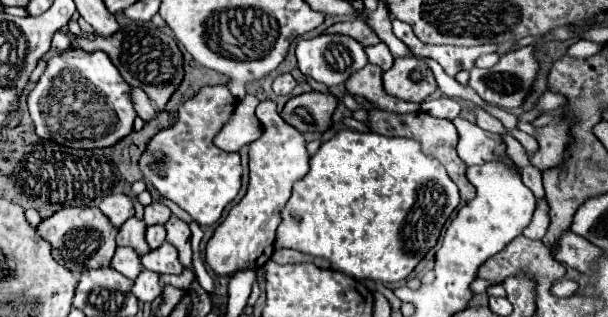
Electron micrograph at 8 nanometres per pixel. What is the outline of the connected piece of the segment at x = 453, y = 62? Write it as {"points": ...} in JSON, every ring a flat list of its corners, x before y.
{"points":[[392,20,394,34,410,48,412,54,422,56,422,58,432,58,436,60,448,76,456,76,460,70,472,70,474,60,484,54,484,52,496,52,496,44,484,44,476,48,460,48,460,46,434,46,434,44,424,44,416,38,412,32,412,26,404,24,402,20]]}

